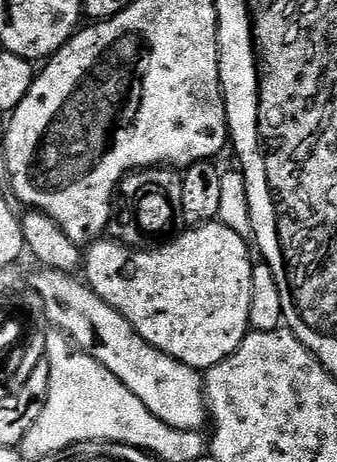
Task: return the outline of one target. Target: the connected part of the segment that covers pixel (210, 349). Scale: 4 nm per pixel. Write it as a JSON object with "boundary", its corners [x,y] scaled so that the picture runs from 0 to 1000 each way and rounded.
{"boundary":[[[650,476],[549,498],[481,530],[409,541],[353,522],[288,517],[246,550],[243,591],[261,623],[374,688],[433,745],[570,799],[614,803],[682,771],[742,716],[742,604],[754,558],[736,550],[739,524],[724,522],[706,500],[656,487]]]}

